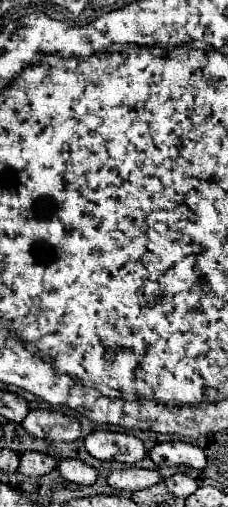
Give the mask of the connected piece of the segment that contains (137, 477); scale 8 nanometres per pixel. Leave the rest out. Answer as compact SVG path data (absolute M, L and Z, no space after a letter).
M130 467L130 469L122 469L122 471L114 471L108 477L108 483L112 489L120 489L120 491L138 491L138 489L146 489L152 487L160 481L160 473L158 471L148 471L148 469L140 469L140 467Z

